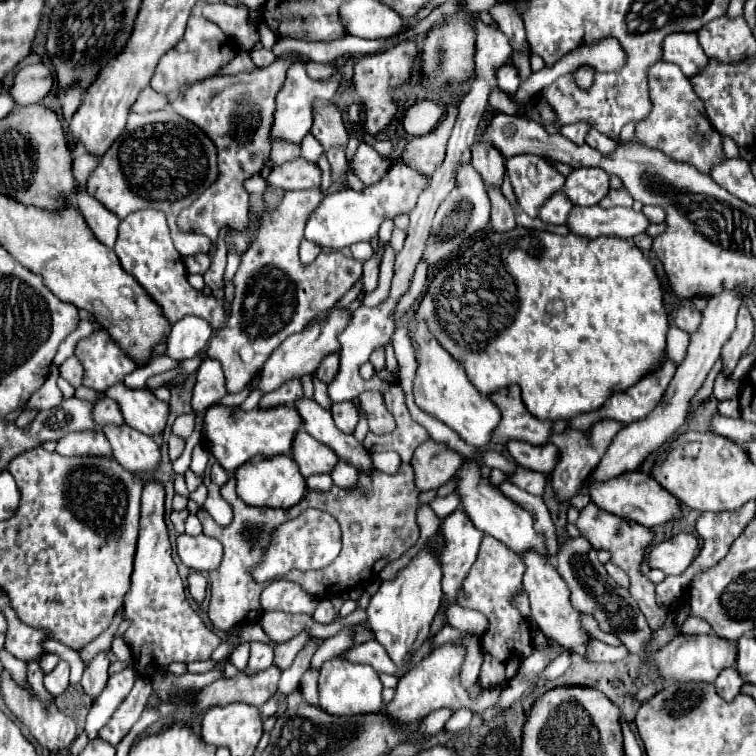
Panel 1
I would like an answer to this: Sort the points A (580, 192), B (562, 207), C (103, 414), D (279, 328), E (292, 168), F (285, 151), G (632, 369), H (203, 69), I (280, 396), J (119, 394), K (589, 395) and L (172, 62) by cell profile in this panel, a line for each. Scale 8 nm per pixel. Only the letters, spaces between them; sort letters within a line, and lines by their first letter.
A
B
C
D
E
F
G K
H L
I
J

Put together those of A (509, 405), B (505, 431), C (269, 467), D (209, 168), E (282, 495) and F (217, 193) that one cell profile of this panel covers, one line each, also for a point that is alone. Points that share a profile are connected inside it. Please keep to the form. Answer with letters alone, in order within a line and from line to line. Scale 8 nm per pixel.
A B
C E
D
F

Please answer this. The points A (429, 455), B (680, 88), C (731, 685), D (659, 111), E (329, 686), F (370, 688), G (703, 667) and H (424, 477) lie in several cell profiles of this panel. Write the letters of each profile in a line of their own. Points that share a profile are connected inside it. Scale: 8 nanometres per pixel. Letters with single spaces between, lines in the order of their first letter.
A H
B D
C
E F
G

